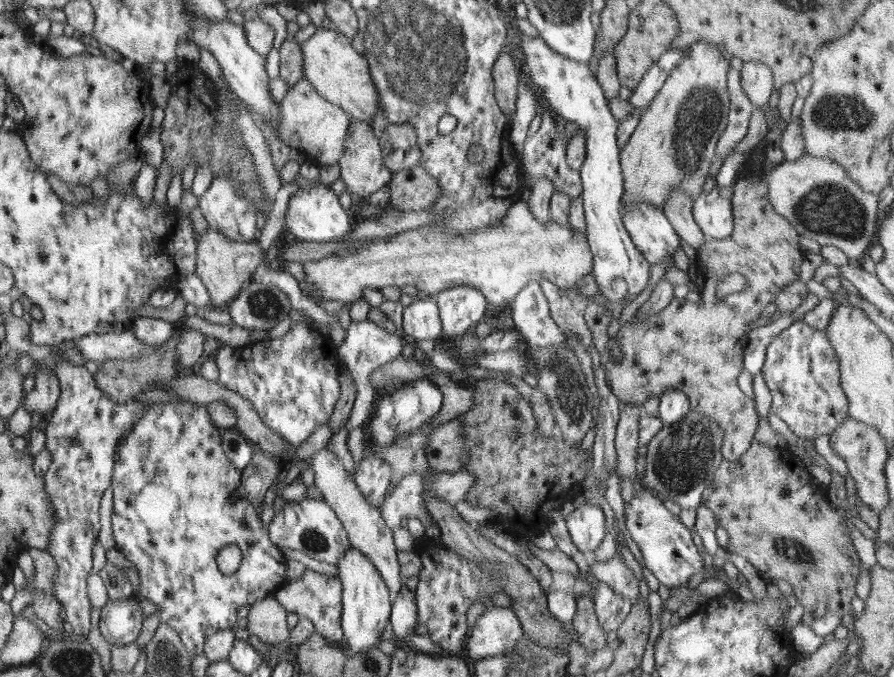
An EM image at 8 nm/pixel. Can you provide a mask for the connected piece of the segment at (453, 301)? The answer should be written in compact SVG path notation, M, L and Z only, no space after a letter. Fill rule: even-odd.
M457 286L434 298L441 312L443 336L456 338L471 332L484 317L489 305L482 292L471 286Z

